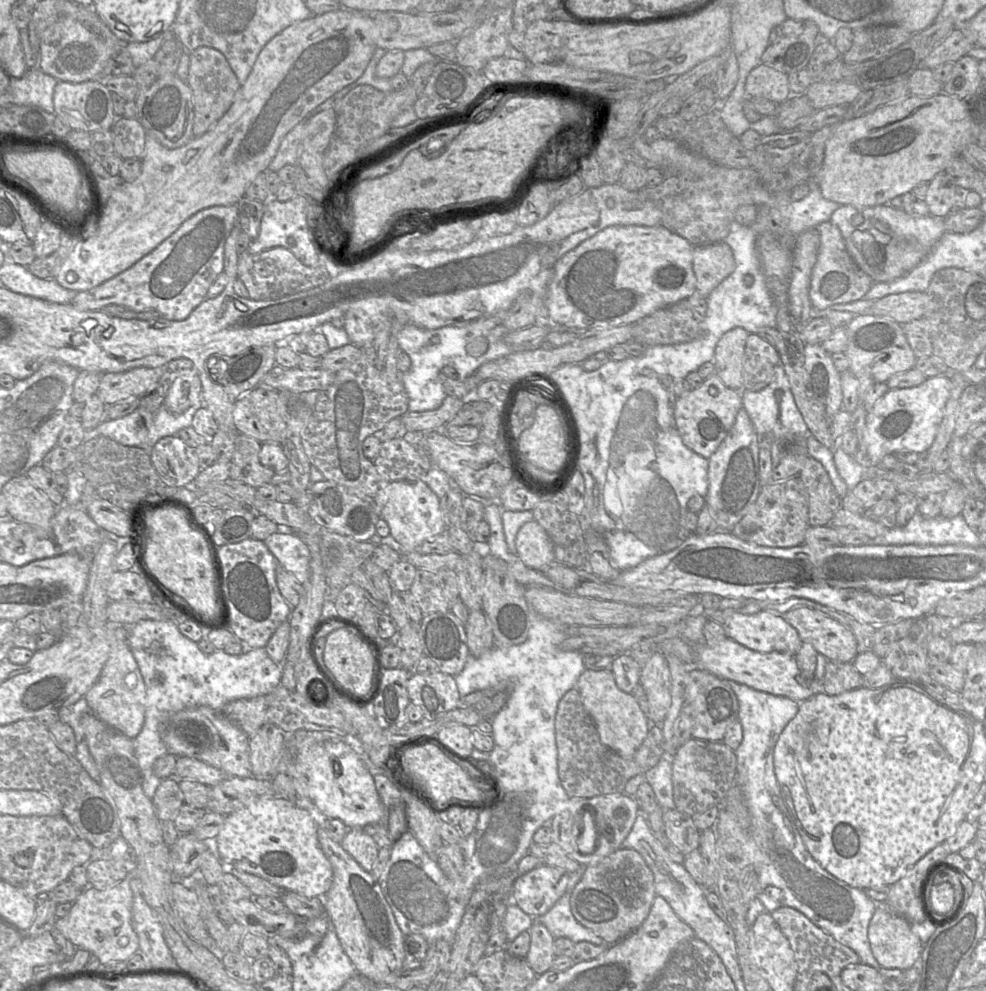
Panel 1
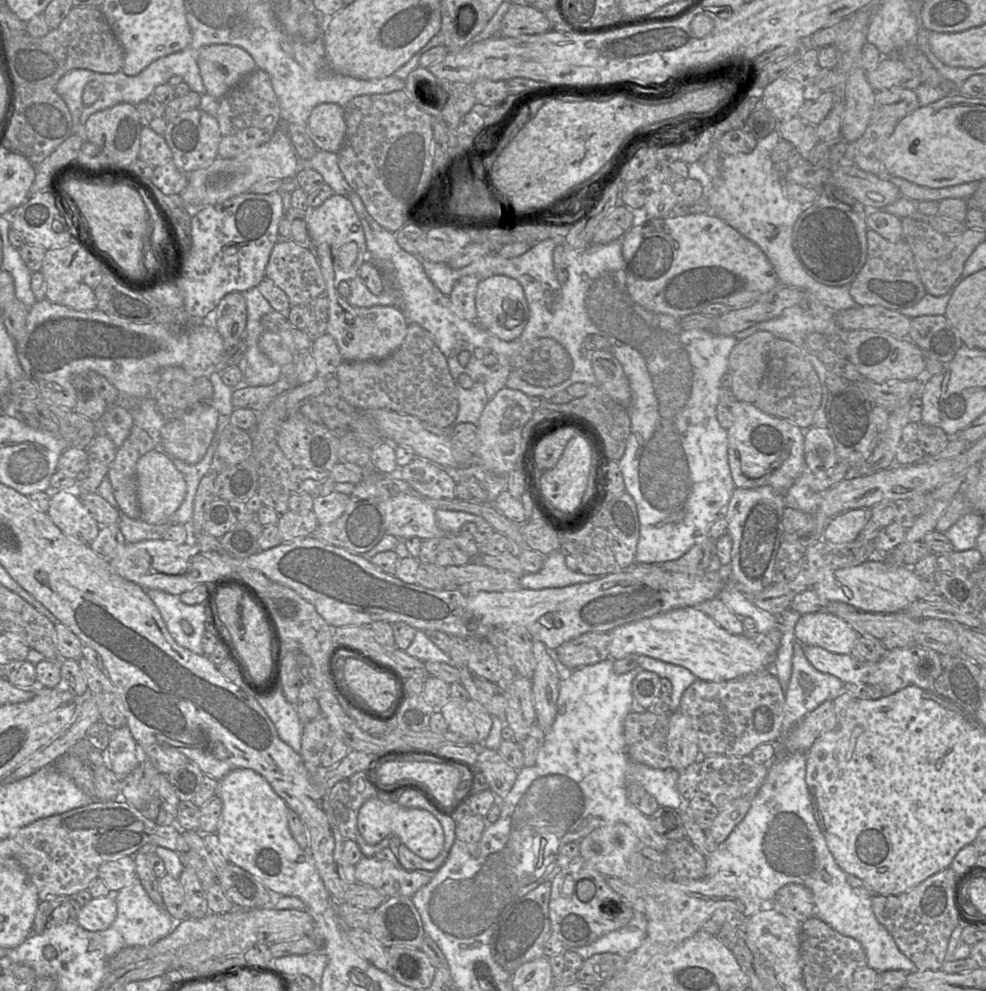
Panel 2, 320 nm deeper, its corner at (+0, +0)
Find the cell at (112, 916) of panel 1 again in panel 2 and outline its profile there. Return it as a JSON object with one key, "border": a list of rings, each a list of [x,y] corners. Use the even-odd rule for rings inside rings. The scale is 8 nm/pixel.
{"border":[[[113,894],[92,898],[81,907],[76,923],[91,932],[103,931],[112,925],[116,914],[117,905]]]}

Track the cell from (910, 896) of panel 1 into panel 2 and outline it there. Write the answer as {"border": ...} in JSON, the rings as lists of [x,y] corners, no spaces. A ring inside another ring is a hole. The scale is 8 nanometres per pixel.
{"border":[[[947,867],[901,894],[872,895],[872,908],[878,922],[889,931],[917,971],[941,970],[953,930],[960,922],[967,923],[959,901],[960,878]]]}

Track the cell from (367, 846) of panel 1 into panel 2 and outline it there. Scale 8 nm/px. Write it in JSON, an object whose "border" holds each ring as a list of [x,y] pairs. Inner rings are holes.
{"border":[[[363,856],[355,866],[358,882],[370,885],[387,897],[412,897],[428,884],[436,872],[406,870],[389,861]]]}

